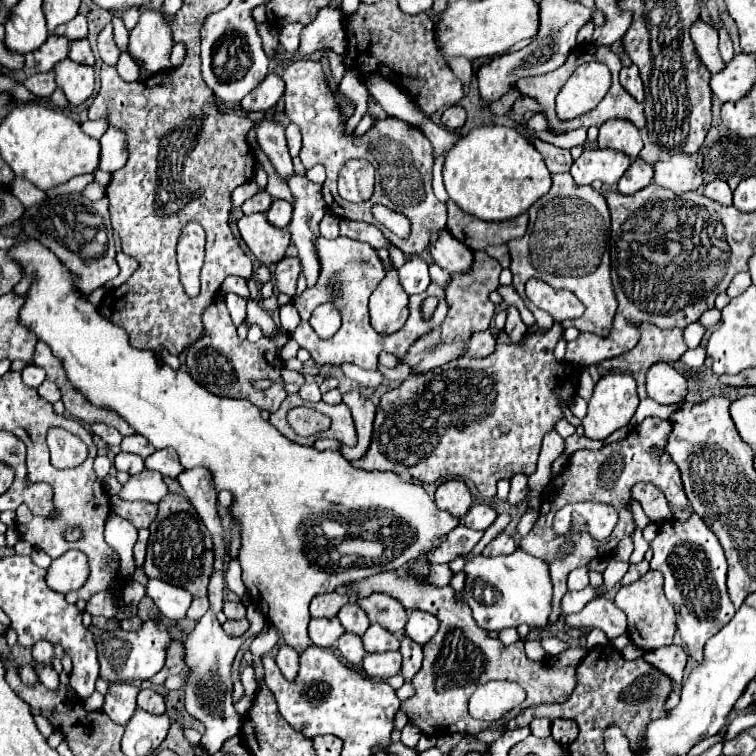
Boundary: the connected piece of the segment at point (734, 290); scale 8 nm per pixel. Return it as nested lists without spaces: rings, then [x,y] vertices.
[[[740,272],[737,273],[733,280],[731,280],[731,284],[729,284],[729,288],[727,288],[727,294],[731,296],[731,298],[735,298],[735,296],[741,295],[747,288],[752,284],[751,276],[748,272]]]

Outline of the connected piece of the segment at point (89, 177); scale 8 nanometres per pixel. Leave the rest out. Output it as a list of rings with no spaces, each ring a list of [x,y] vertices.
[[[86,173],[73,177],[71,180],[65,184],[61,184],[51,190],[46,191],[46,194],[49,198],[53,196],[72,194],[75,192],[81,192],[85,187],[94,180],[93,173]]]

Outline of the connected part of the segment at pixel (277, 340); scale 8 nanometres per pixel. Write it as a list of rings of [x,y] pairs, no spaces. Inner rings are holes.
[[[213,302],[211,306],[207,306],[203,310],[201,320],[203,320],[203,336],[187,348],[185,356],[185,368],[189,376],[215,396],[245,398],[263,410],[275,412],[287,396],[285,382],[281,378],[283,362],[279,358],[279,350],[289,340],[289,334],[283,332],[283,328],[279,328],[277,336],[273,338],[261,336],[261,340],[257,342],[241,340],[237,336],[235,324],[231,324],[231,316],[227,316],[227,308],[223,302]],[[259,380],[271,380],[271,386],[267,390],[259,390],[255,386]]]

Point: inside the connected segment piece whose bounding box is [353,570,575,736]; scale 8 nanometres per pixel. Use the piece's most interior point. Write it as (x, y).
(461, 656)

